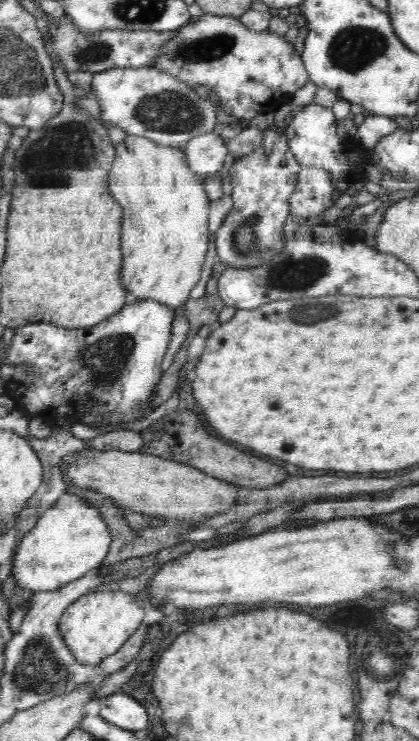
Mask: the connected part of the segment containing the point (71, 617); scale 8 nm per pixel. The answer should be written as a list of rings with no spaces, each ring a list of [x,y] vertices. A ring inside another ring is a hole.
[[[118,591],[92,592],[92,594],[82,595],[78,600],[68,605],[68,608],[65,608],[65,612],[62,614],[59,622],[60,634],[80,664],[90,664],[98,667],[106,656],[112,656],[112,653],[118,652],[122,648],[122,644],[138,630],[145,616],[145,603],[146,601],[144,600],[135,599],[132,594]]]

